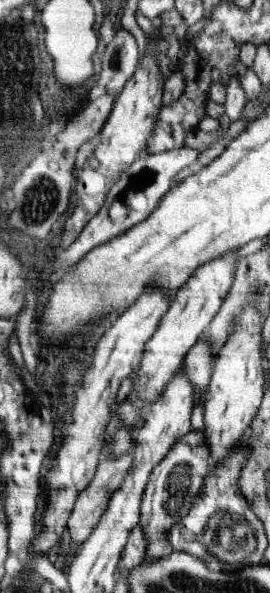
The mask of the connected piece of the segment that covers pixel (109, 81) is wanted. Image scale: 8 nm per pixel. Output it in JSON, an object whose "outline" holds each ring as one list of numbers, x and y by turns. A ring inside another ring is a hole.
{"outline":[[117,29,116,34,101,55,100,76,108,93,118,96,123,86,133,77,139,55,136,38,126,29]]}

